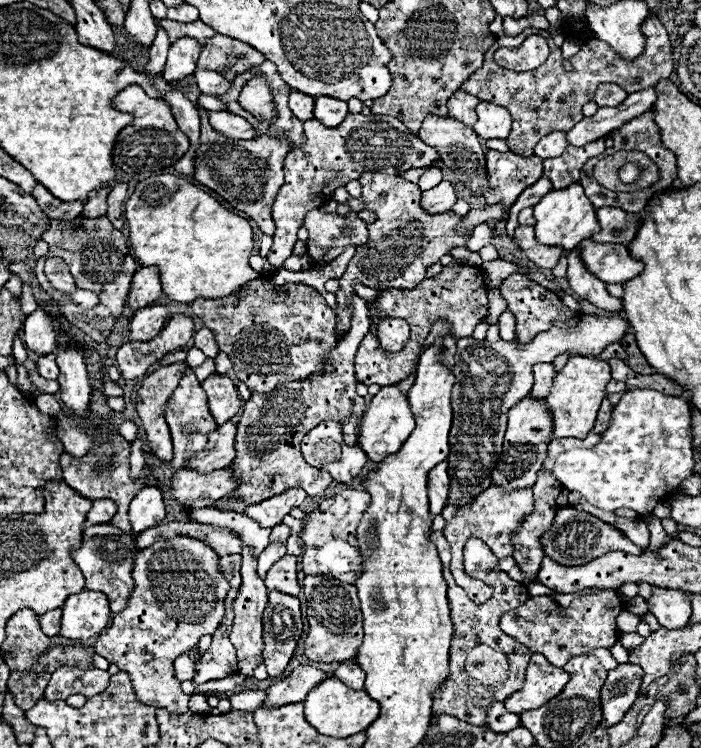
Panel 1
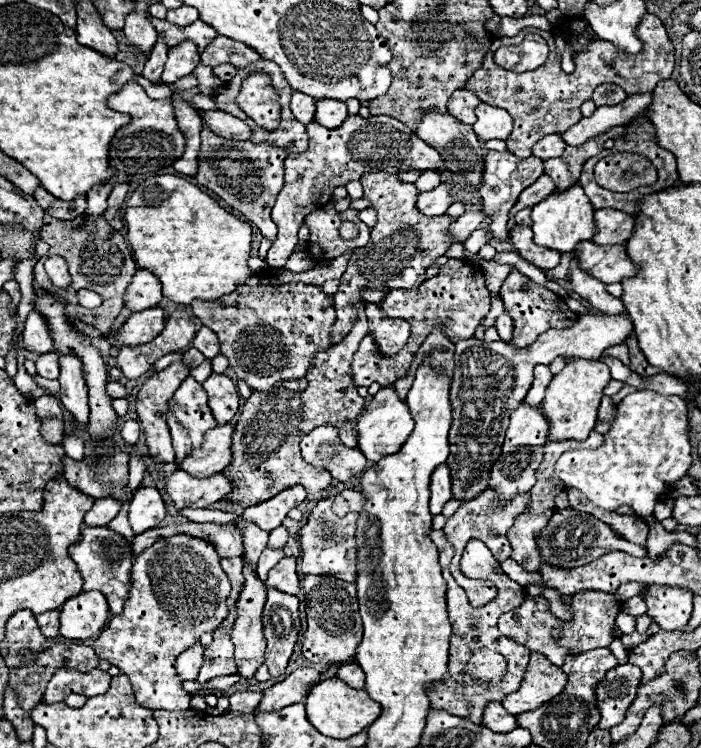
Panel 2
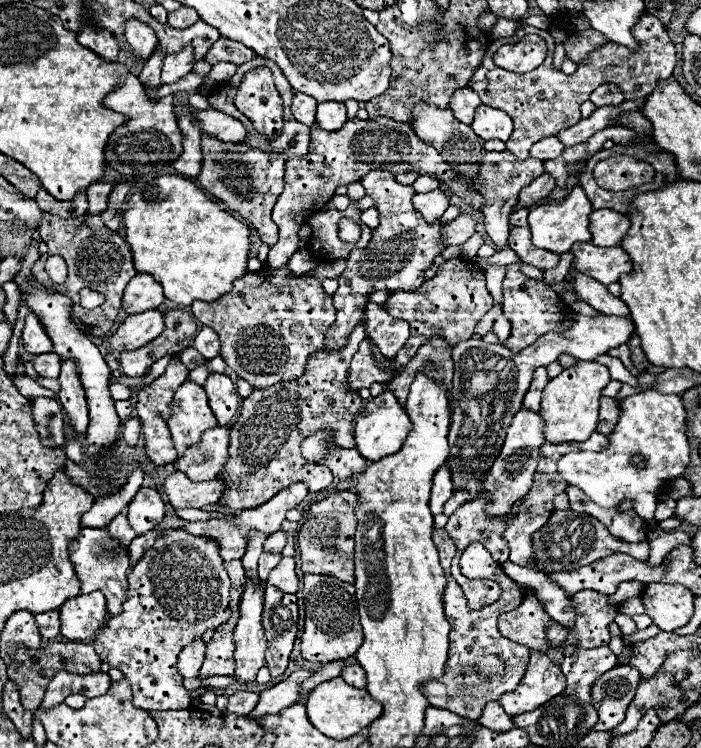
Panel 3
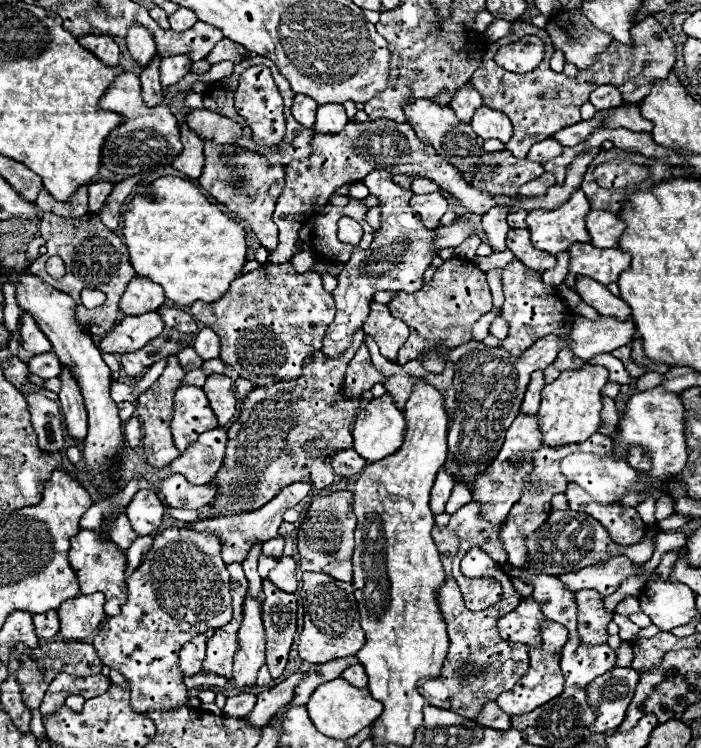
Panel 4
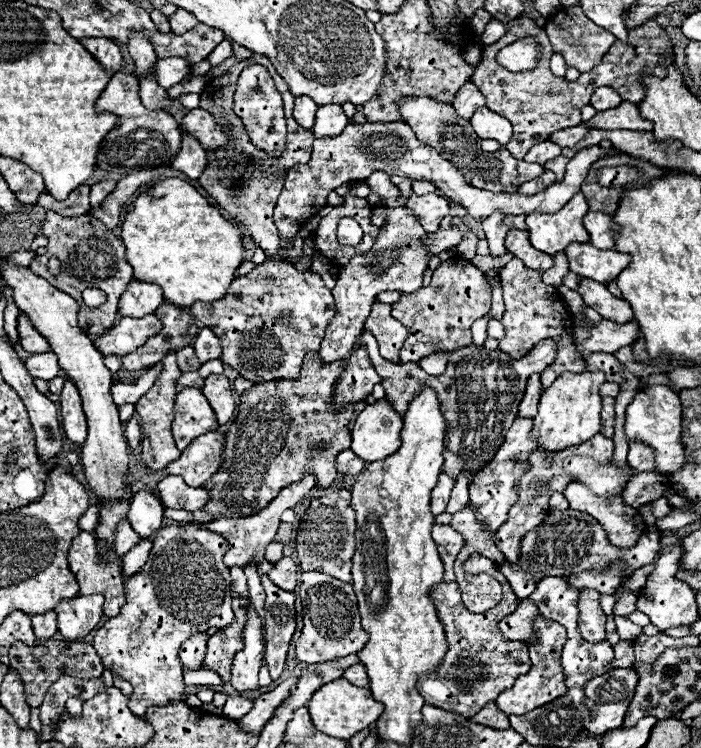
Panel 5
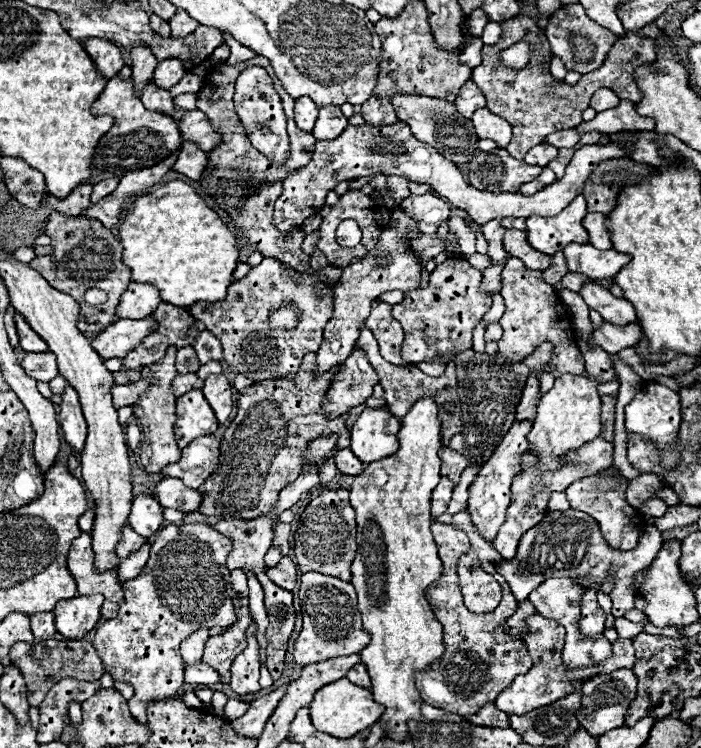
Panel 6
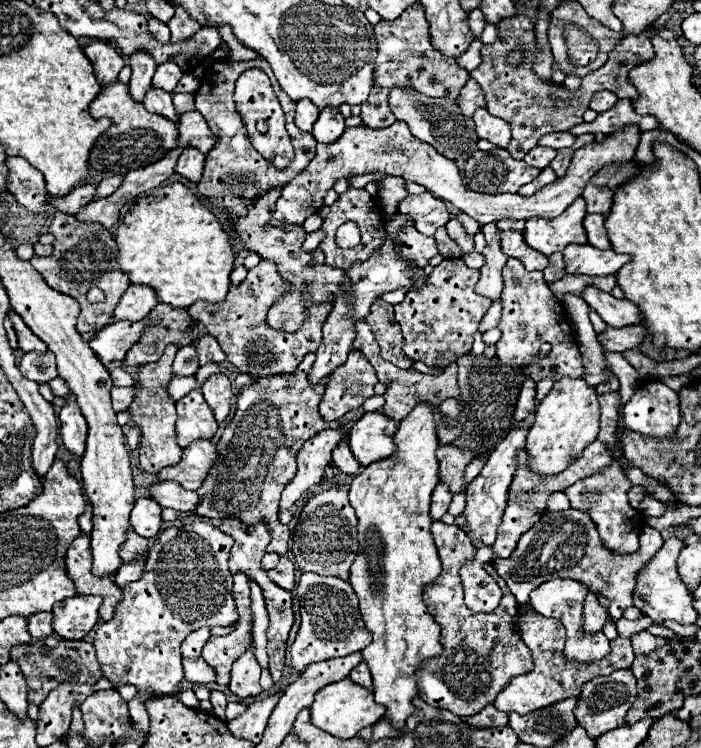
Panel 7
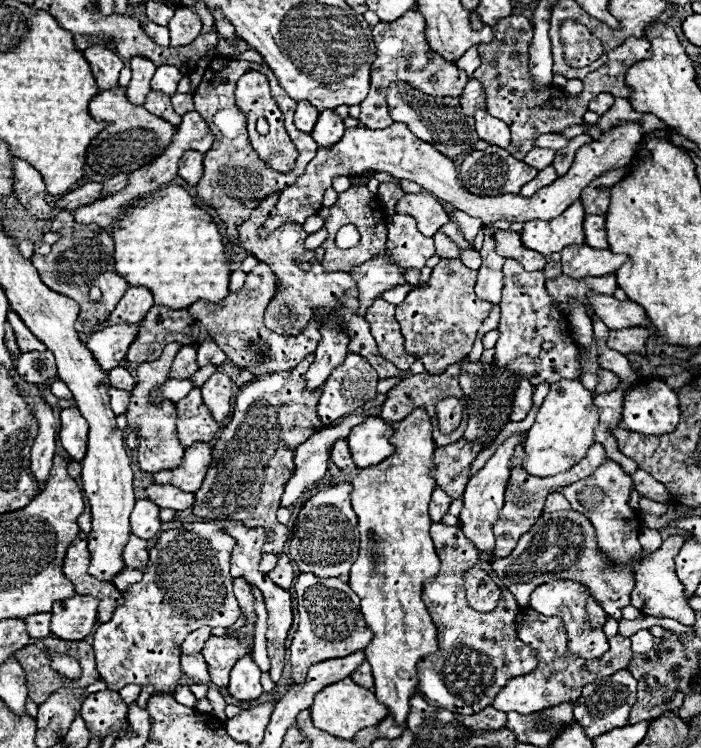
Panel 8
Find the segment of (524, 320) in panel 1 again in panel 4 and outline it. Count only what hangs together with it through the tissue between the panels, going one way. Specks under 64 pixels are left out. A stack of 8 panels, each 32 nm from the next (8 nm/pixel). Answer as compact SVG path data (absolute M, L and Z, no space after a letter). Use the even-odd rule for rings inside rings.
M512 260L502 270L502 284L504 284L504 310L502 316L508 322L508 336L502 340L502 348L510 352L514 358L520 356L526 348L530 348L540 336L556 334L566 338L572 326L572 314L560 314L560 298L552 286L546 286L540 276L528 272L520 260Z

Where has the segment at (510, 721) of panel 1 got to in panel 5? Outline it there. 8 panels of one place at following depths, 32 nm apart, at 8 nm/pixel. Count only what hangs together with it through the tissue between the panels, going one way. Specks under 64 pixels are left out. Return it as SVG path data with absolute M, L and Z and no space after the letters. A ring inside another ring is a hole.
M488 702L476 716L472 716L472 722L476 724L488 724L490 728L508 728L508 714L496 708L494 702Z

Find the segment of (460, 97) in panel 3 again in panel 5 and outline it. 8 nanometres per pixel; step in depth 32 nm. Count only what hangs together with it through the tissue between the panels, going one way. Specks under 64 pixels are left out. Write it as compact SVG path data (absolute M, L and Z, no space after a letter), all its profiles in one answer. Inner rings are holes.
M466 82L466 84L458 90L458 94L456 94L454 102L452 102L452 106L456 108L456 112L458 112L462 118L466 118L466 120L470 120L470 118L472 118L472 112L476 112L476 108L482 108L484 104L486 104L486 102L484 102L482 92L480 92L472 82Z

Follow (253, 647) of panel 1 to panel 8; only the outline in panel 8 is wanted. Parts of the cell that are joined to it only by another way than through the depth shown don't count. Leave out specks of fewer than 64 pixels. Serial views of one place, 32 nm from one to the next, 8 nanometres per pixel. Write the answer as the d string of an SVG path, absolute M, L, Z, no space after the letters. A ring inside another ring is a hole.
M250 654L234 664L232 674L230 674L228 692L232 698L236 698L240 702L252 702L252 700L260 698L260 694L262 694L260 670L254 664Z

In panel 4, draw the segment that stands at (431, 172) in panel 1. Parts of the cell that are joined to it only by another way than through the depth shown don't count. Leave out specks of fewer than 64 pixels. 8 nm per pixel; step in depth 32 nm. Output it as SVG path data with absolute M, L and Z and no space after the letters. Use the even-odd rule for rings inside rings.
M416 178L412 182L412 192L414 194L430 194L430 192L438 192L440 188L432 182L432 180L424 180L424 178Z

